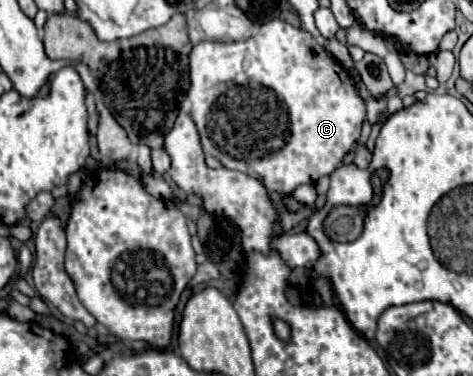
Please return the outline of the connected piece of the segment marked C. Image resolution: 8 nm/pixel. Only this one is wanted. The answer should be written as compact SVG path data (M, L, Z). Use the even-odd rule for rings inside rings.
M272 19L268 23L264 23L260 27L260 33L244 39L244 41L232 41L232 43L222 43L222 41L202 41L198 45L192 47L190 51L190 93L188 99L192 103L192 119L198 127L200 133L200 141L204 147L206 155L216 157L226 169L234 169L234 171L242 171L258 181L262 181L262 185L266 187L268 193L278 193L278 195L292 195L296 191L296 187L300 185L314 185L320 177L332 175L340 163L342 157L356 145L360 131L362 131L362 123L366 119L366 105L364 101L358 97L358 91L354 87L354 79L348 73L348 69L344 69L336 59L332 59L326 49L306 31L306 29L298 29L292 27L280 19Z

